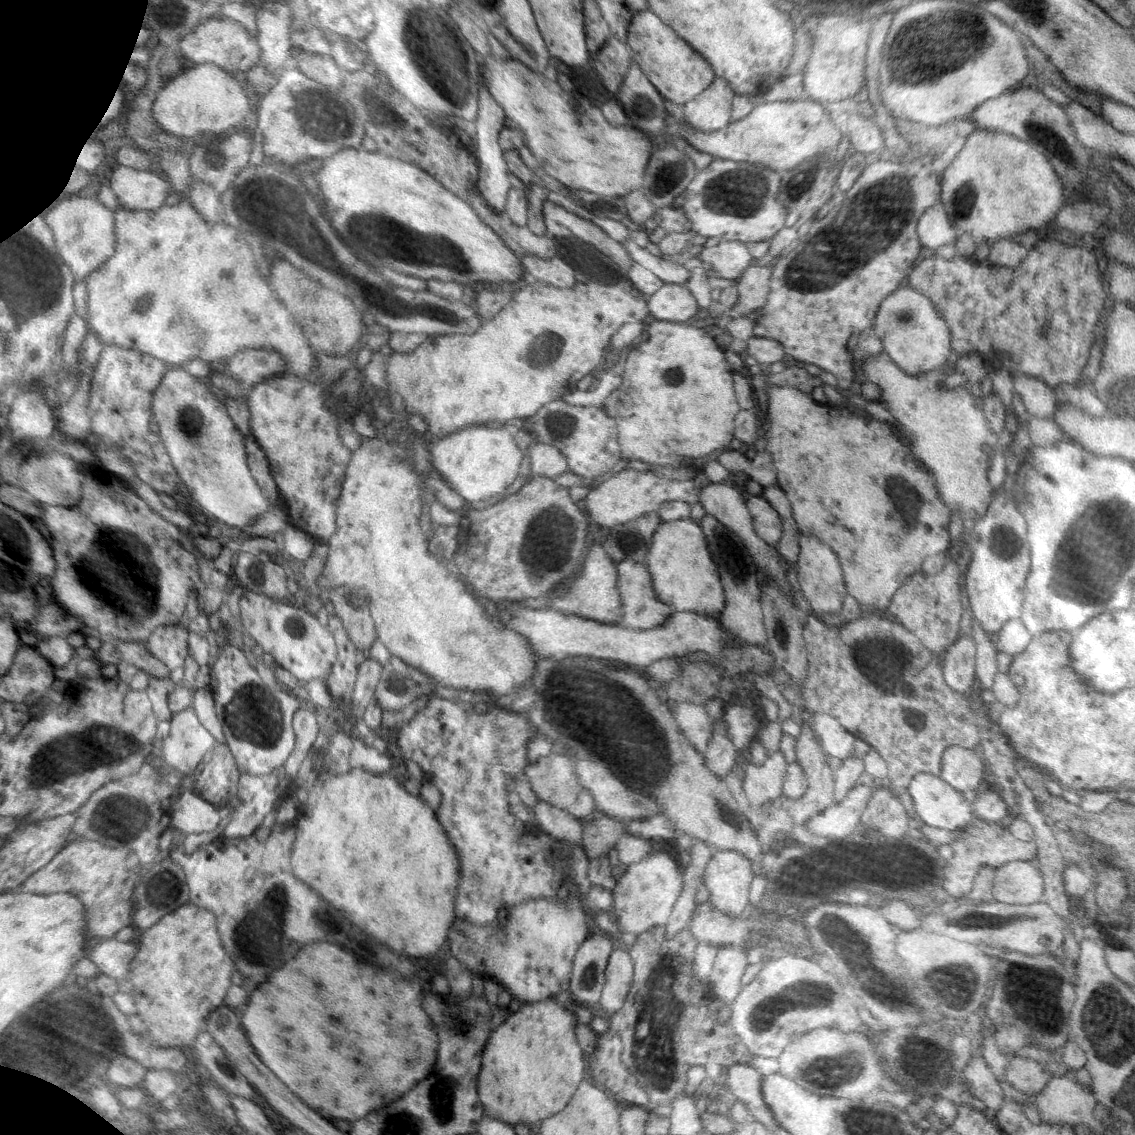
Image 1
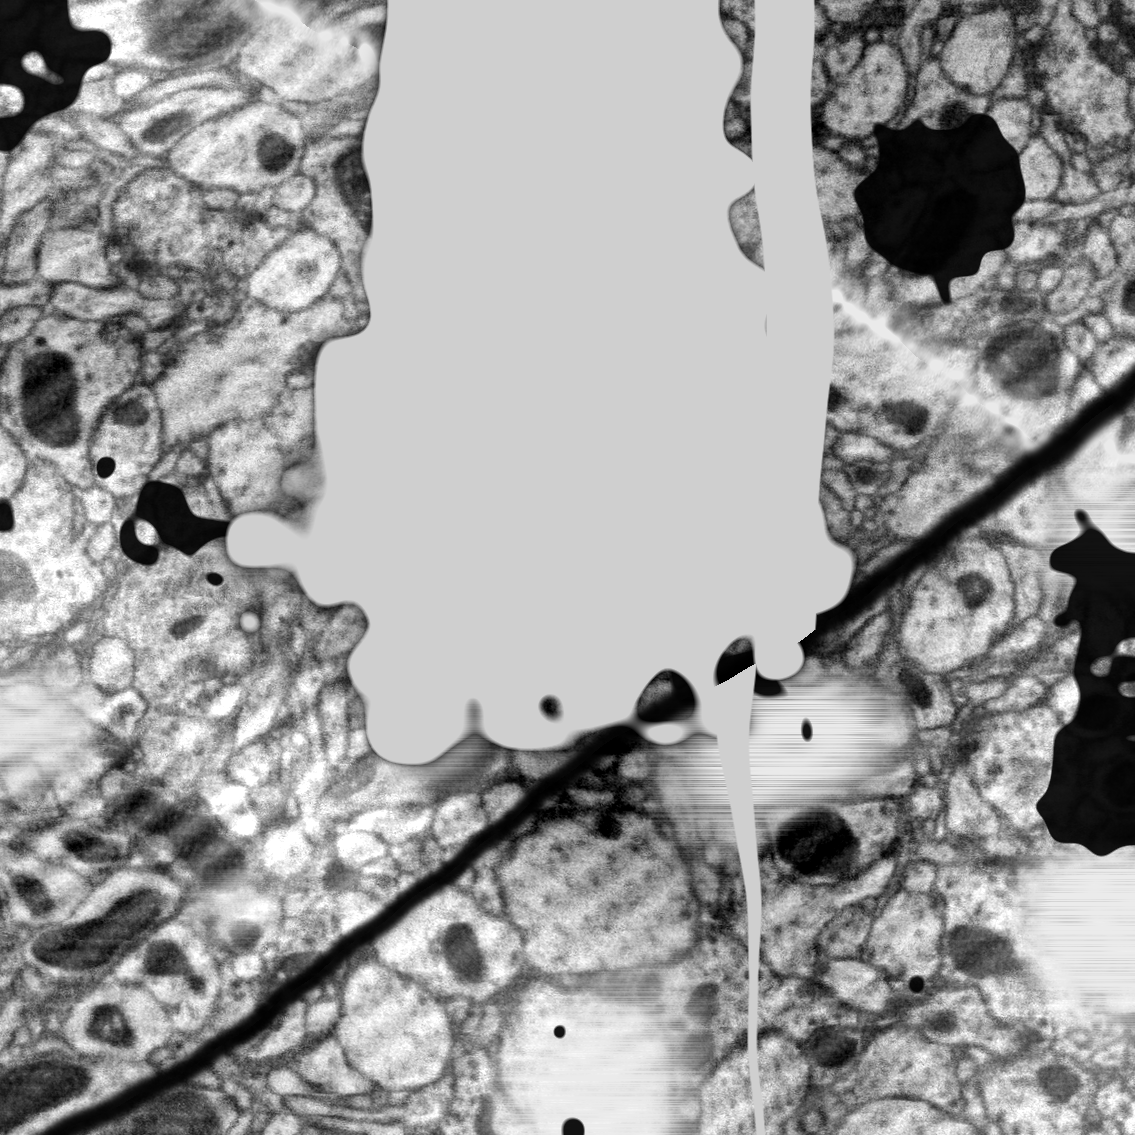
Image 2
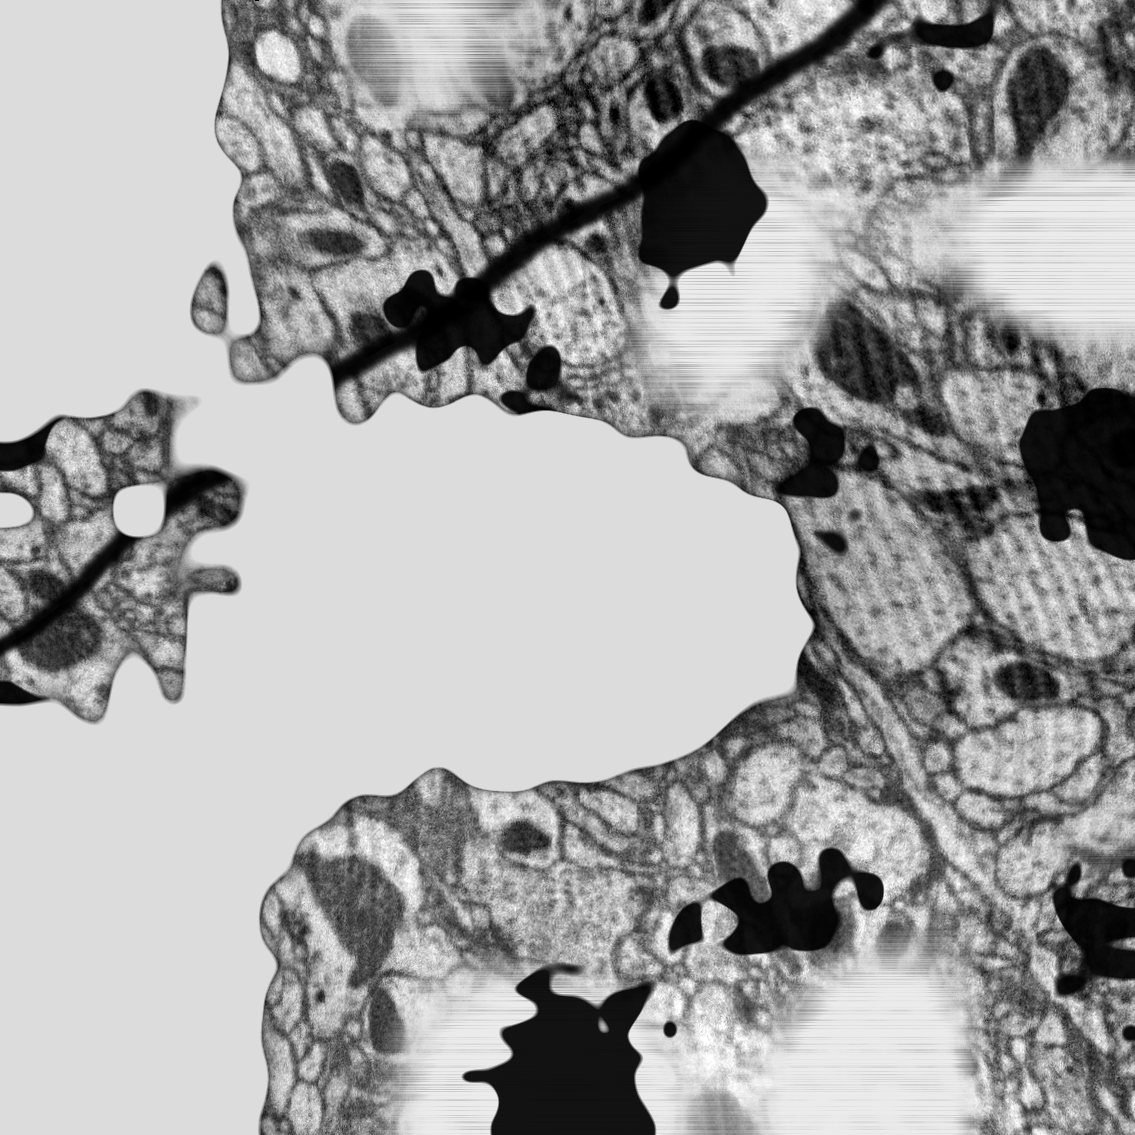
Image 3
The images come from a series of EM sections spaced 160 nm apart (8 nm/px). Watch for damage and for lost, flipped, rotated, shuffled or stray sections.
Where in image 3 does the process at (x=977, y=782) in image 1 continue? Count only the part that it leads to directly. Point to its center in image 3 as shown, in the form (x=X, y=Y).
(x=663, y=1004)

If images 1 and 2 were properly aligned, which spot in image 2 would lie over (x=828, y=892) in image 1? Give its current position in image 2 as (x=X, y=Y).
(x=189, y=854)

